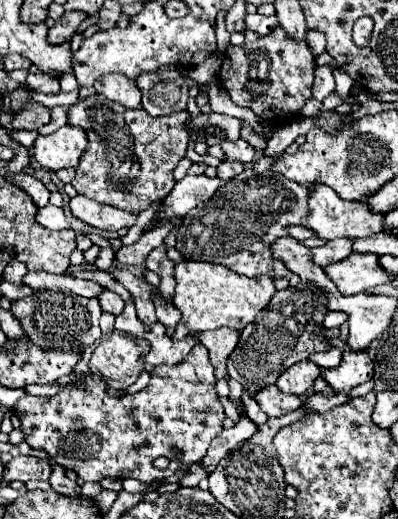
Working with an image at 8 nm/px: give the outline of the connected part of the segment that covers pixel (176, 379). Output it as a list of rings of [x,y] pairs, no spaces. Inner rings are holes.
[[[200,343],[194,345],[194,349],[182,363],[174,367],[154,367],[154,371],[150,373],[150,383],[134,395],[110,397],[106,393],[106,383],[98,375],[82,377],[82,381],[86,381],[84,387],[64,389],[54,397],[22,397],[16,403],[16,417],[22,423],[22,431],[26,433],[26,443],[30,447],[46,451],[60,467],[72,469],[84,481],[100,481],[104,477],[122,481],[132,477],[142,483],[152,483],[158,479],[166,479],[178,469],[188,469],[192,463],[200,461],[206,455],[208,443],[222,431],[222,421],[226,419],[224,407],[216,395],[216,377],[212,371],[212,363],[208,363],[208,351],[204,351]],[[174,449],[178,449],[180,455],[176,455]],[[156,457],[168,457],[168,469],[156,469],[152,465]]]

